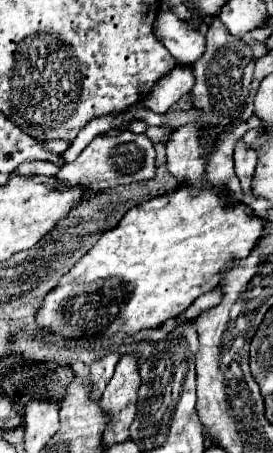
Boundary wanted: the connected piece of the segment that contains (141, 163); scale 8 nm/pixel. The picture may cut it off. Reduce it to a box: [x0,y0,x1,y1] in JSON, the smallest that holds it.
[57,130,155,192]

